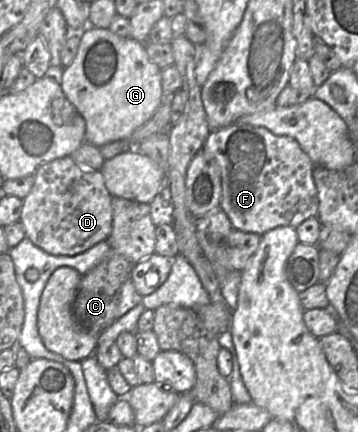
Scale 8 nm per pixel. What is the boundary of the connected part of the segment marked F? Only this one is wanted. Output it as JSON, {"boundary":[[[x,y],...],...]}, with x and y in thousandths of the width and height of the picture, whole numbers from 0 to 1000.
{"boundary":[[[645,287],[589,303],[561,350],[589,356],[615,389],[615,481],[631,493],[654,530],[732,546],[782,523],[827,528],[860,505],[885,500],[891,465],[874,417],[880,382],[824,322],[771,313],[735,292]]]}

